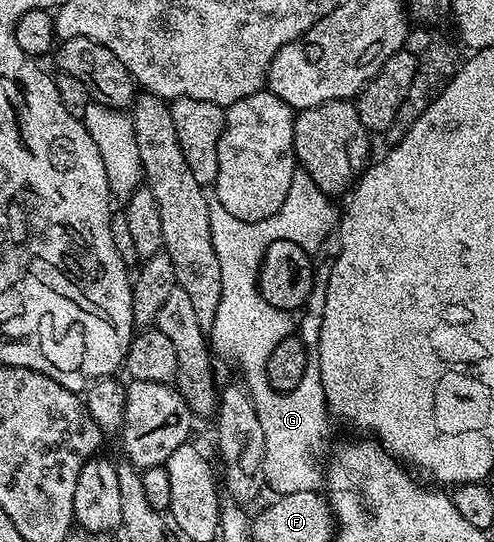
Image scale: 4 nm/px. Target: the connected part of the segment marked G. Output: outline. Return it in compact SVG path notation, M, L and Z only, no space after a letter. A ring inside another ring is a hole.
M298 168L293 171L287 200L283 200L279 212L258 222L244 222L231 216L231 212L227 212L227 208L216 200L209 203L211 244L215 244L215 256L219 256L221 299L219 312L215 312L215 324L207 336L212 353L218 359L234 362L245 377L242 378L243 384L249 389L255 404L255 416L259 416L259 424L263 427L265 484L277 496L322 489L323 474L319 466L317 470L317 453L325 446L327 407L324 394L314 397L310 391L296 389L281 393L268 382L265 375L268 357L284 337L294 333L295 318L290 311L275 308L263 300L261 289L257 286L257 274L261 271L261 261L267 248L275 244L275 240L291 240L310 252L316 251L316 246L332 230L334 233L339 222L338 207L336 210L329 202L332 201L322 192L319 184L311 180L307 171Z

